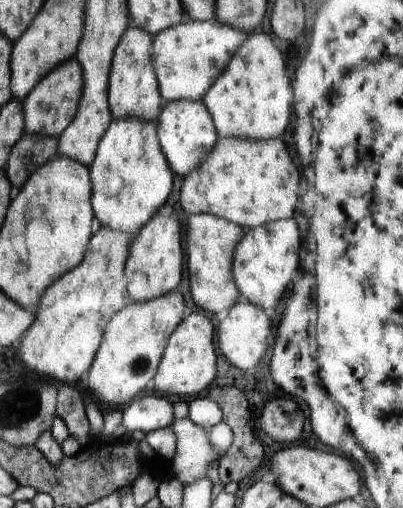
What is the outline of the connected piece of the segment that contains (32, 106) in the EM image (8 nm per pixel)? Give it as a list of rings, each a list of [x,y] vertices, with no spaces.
[[[76,57],[50,70],[23,101],[25,133],[32,136],[59,137],[75,119],[83,90],[83,71]]]

